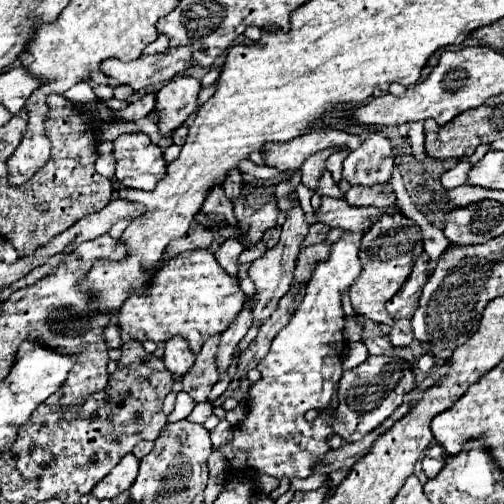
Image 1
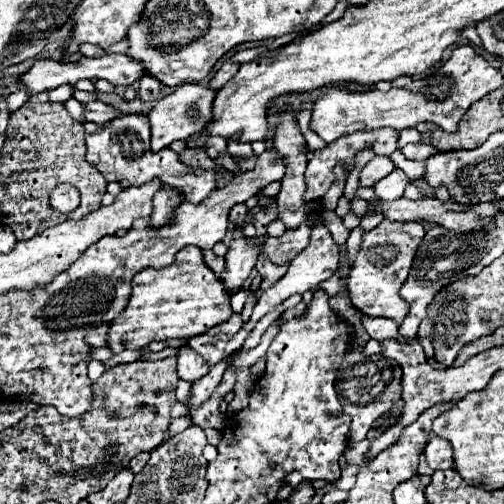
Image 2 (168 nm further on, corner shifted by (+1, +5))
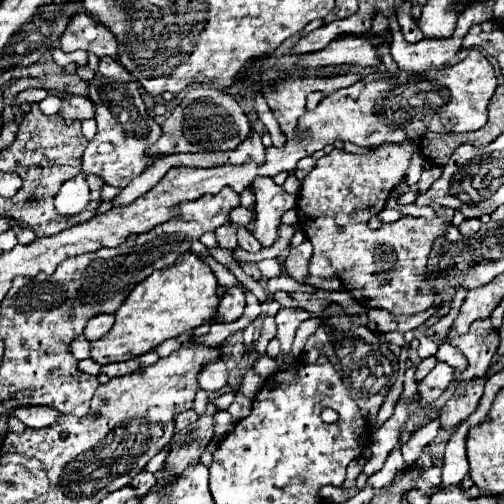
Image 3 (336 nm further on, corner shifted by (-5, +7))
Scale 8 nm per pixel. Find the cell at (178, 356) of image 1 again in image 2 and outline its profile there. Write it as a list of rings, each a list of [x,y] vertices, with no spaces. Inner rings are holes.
[[[181,347],[179,353],[177,353],[177,359],[179,359],[177,371],[179,371],[179,377],[183,381],[195,383],[195,381],[199,381],[201,377],[205,377],[209,373],[207,361],[189,347]]]

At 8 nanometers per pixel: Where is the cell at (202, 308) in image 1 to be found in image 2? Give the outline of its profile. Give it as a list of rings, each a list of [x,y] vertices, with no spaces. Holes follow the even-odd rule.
[[[185,247],[175,255],[175,263],[165,269],[145,269],[141,275],[133,277],[133,291],[125,311],[111,321],[107,333],[107,345],[113,353],[121,353],[123,349],[145,349],[151,341],[165,341],[171,337],[193,337],[209,331],[211,327],[227,321],[233,315],[229,305],[229,295],[225,295],[225,287],[221,287],[221,279],[205,265],[199,247]]]

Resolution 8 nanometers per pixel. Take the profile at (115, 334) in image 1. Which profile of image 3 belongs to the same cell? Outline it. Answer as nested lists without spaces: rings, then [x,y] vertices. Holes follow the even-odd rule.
[[[99,315],[99,317],[93,317],[87,325],[85,325],[85,331],[83,335],[89,339],[89,341],[95,341],[99,337],[103,337],[111,327],[113,327],[113,315]]]

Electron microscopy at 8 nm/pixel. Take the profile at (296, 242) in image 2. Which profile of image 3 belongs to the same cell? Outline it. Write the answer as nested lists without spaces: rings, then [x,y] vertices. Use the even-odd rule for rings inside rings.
[[[305,239],[301,245],[297,245],[297,247],[293,247],[293,249],[289,251],[289,257],[283,259],[285,271],[287,271],[293,279],[297,279],[299,283],[305,283],[305,277],[307,277],[307,265],[309,265],[311,253],[313,253],[311,243]]]

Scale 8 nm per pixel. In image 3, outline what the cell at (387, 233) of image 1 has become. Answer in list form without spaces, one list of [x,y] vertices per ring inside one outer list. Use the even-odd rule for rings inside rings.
[[[409,141],[379,145],[379,149],[369,149],[363,155],[333,149],[303,179],[297,205],[299,225],[313,246],[309,275],[321,278],[339,275],[343,287],[363,307],[387,309],[393,315],[417,315],[433,307],[435,297],[425,281],[425,265],[435,237],[445,231],[445,221],[439,217],[425,221],[405,215],[375,231],[361,221],[369,221],[385,207],[391,189],[407,173],[413,153],[415,147]],[[357,218],[361,221],[356,221]]]

